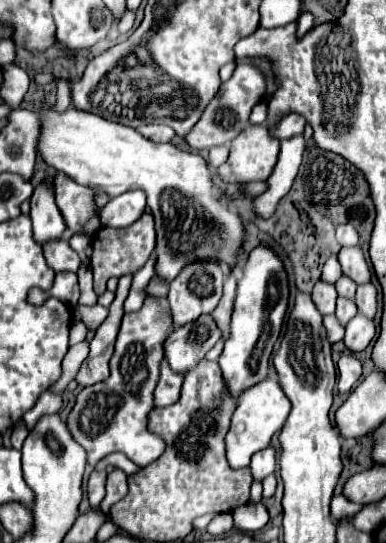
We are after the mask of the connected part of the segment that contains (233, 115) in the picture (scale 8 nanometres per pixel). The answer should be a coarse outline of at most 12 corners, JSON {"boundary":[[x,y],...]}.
{"boundary":[[237,64],[197,126],[195,150],[229,144],[263,98],[265,80]]}

